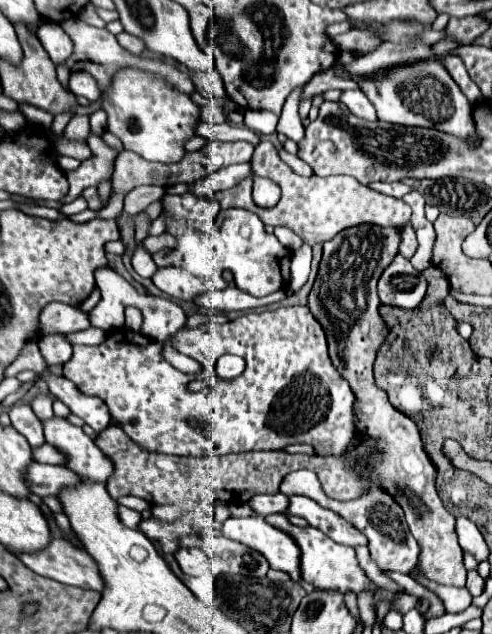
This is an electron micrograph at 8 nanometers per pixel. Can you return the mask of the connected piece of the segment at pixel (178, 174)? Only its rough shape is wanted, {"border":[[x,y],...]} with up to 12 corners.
{"border":[[210,141],[178,163],[120,151],[112,193],[140,185],[194,183],[246,163],[255,147]]}

